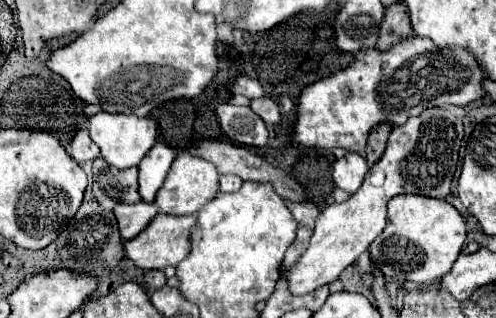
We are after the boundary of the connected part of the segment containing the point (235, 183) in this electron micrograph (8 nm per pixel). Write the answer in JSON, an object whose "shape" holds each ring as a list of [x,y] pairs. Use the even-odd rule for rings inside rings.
{"shape":[[[221,175],[221,191],[223,193],[233,193],[233,191],[237,191],[239,187],[241,187],[241,177],[237,177],[237,175]]]}

